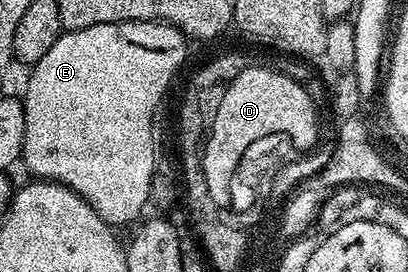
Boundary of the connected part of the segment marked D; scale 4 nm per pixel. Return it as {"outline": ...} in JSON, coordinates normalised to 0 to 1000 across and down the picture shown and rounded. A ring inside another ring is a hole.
{"outline":[[[623,235],[571,316],[559,360],[551,360],[551,379],[542,386],[520,522],[498,570],[498,643],[507,669],[510,717],[532,761],[559,761],[574,739],[566,654],[578,610],[591,603],[603,540],[667,496],[691,496],[723,515],[730,511],[740,463],[762,463],[762,434],[757,449],[748,449],[752,434],[733,397],[743,390],[738,353],[748,331],[750,320],[706,268],[699,276],[679,257],[647,257],[640,235]]]}

